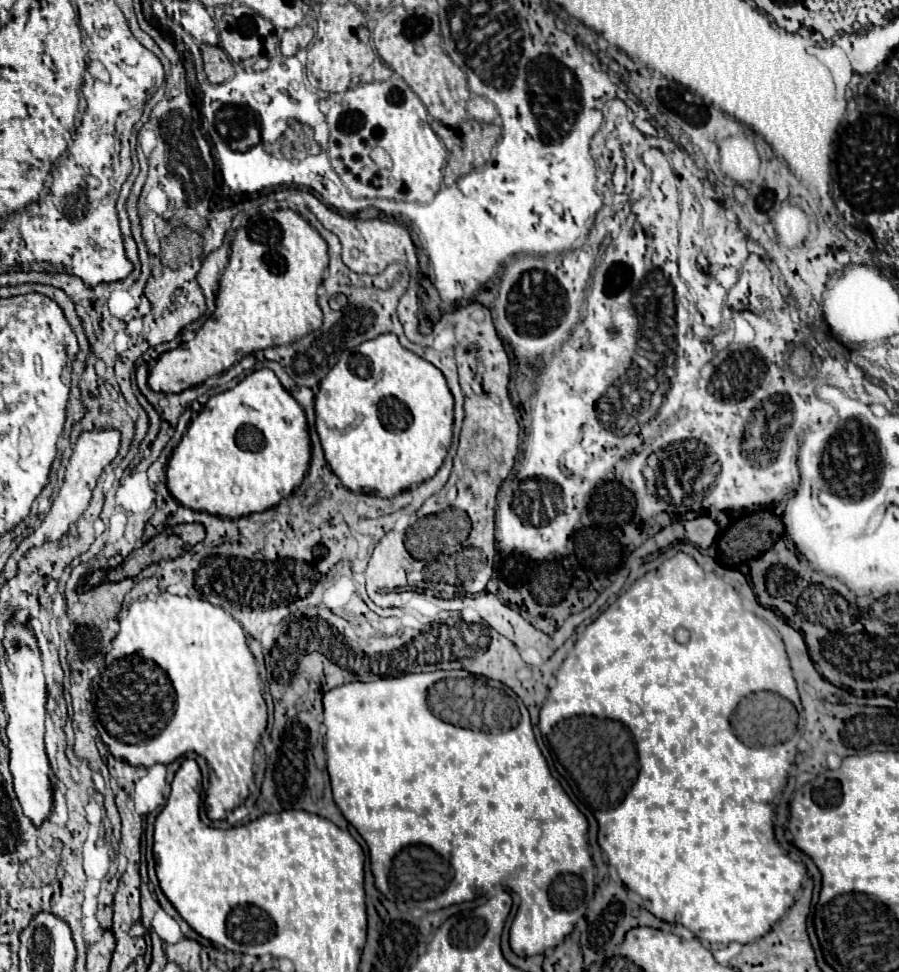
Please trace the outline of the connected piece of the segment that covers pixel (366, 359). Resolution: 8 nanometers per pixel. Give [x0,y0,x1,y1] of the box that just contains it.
[316,333,454,499]

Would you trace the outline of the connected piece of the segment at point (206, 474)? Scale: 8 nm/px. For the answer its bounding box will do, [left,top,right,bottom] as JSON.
[166,369,310,519]

